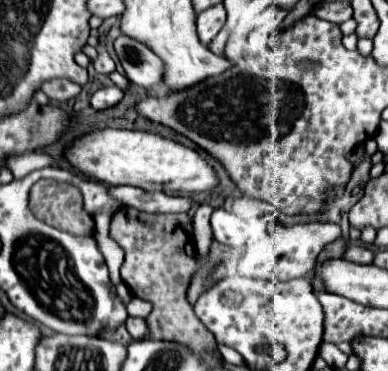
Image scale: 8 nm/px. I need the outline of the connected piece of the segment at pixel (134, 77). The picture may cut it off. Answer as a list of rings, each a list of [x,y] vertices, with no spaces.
[[[120,35],[114,41],[114,49],[116,55],[124,67],[126,77],[144,89],[152,89],[158,87],[162,81],[162,61],[150,53],[150,49],[146,49],[142,43]]]

